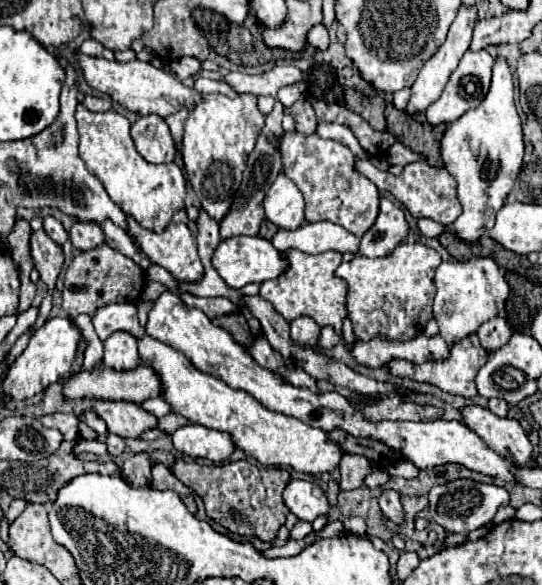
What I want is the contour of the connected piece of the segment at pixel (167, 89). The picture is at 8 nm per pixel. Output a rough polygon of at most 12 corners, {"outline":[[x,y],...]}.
{"outline":[[78,54],[86,82],[140,116],[202,102],[150,62]]}

